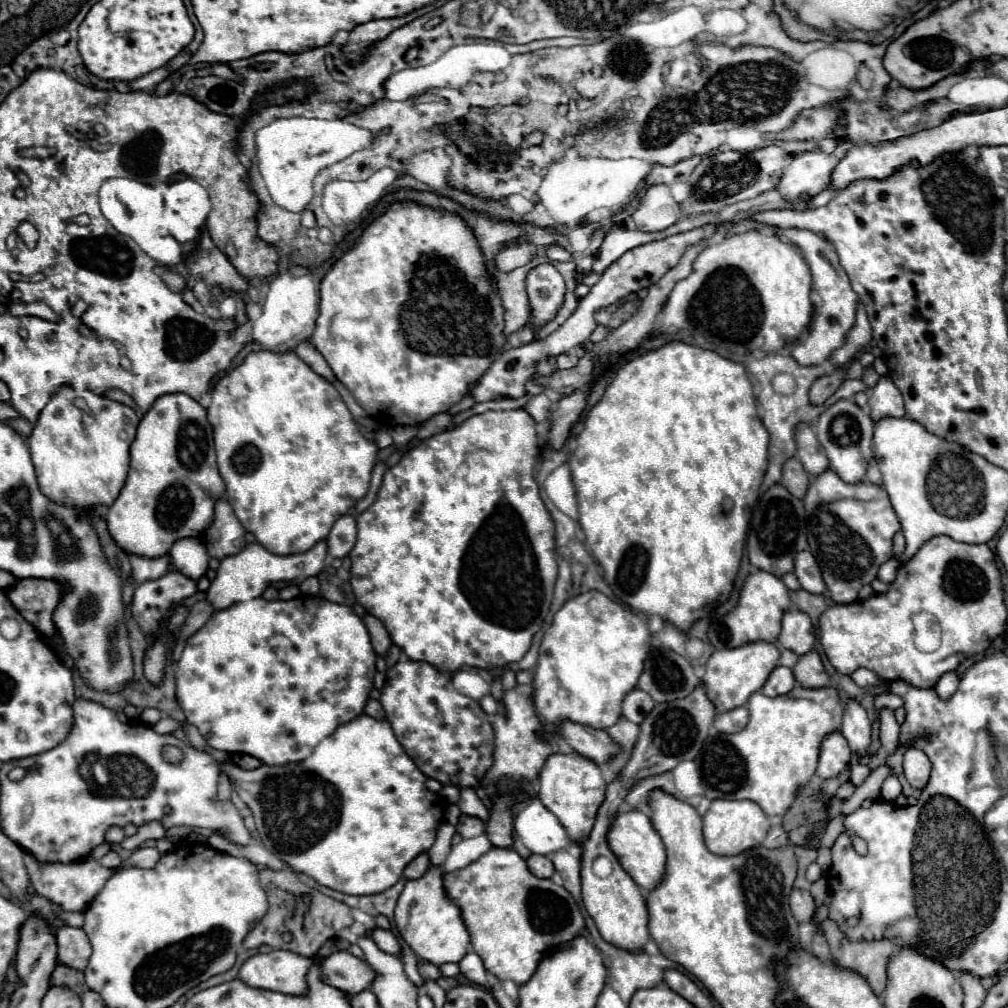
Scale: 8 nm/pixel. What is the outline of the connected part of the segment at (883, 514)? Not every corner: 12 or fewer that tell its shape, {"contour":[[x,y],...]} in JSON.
{"contour":[[828,469],[804,507],[832,601],[892,559],[900,521],[886,491]]}

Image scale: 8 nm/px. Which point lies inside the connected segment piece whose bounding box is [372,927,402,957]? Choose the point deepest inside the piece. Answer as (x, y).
(385, 940)

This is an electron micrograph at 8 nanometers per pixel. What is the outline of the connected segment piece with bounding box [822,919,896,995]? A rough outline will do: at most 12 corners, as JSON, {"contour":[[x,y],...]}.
{"contour":[[830,919],[822,929],[834,965],[856,971],[874,995],[886,989],[890,941],[852,943]]}

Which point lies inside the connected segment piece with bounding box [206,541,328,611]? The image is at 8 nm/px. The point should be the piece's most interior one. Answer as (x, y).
(244, 576)

